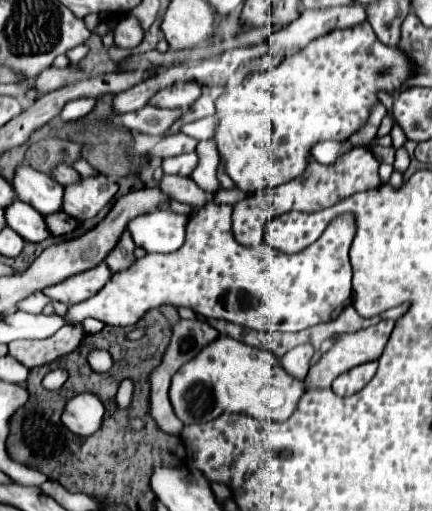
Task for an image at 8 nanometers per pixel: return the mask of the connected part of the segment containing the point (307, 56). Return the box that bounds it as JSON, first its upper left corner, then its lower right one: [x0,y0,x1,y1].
[216,22,412,194]

